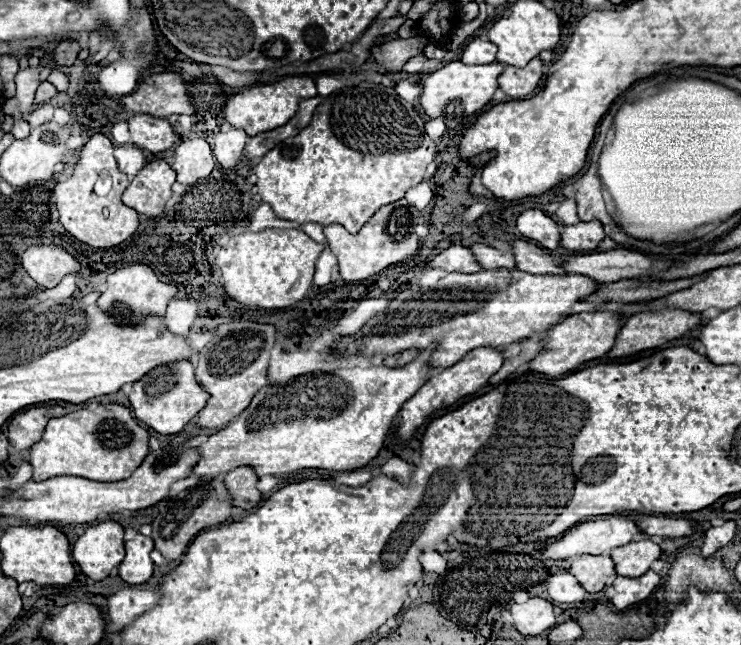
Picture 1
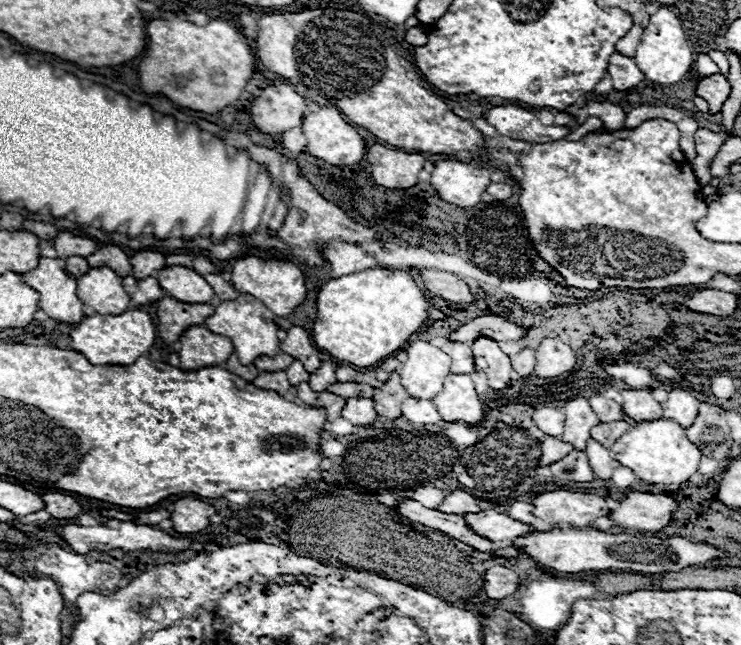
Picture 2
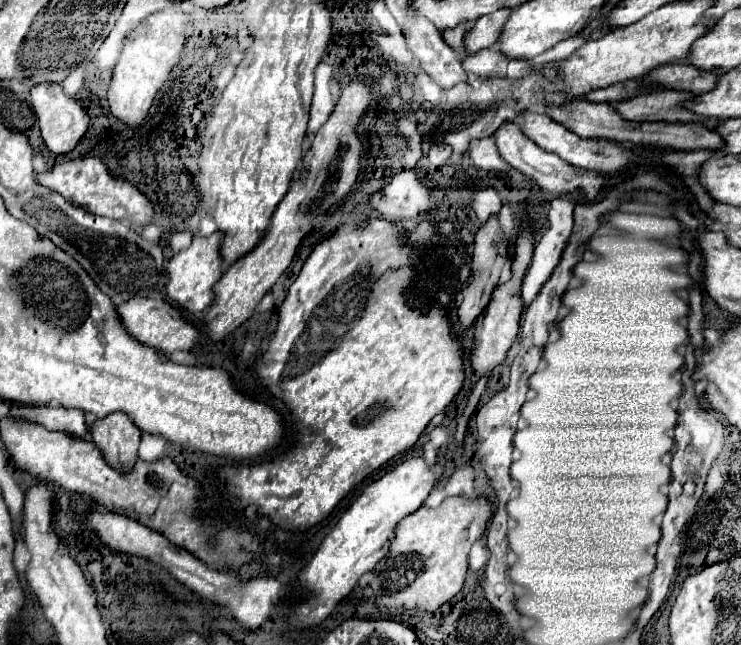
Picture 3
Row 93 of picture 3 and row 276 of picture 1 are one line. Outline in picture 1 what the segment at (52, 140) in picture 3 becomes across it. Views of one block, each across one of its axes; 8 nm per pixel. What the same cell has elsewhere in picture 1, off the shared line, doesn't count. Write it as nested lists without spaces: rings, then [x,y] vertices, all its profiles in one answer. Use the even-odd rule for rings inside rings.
[[[30,246],[20,262],[24,270],[46,288],[54,288],[66,274],[80,270],[80,264],[58,246]]]

